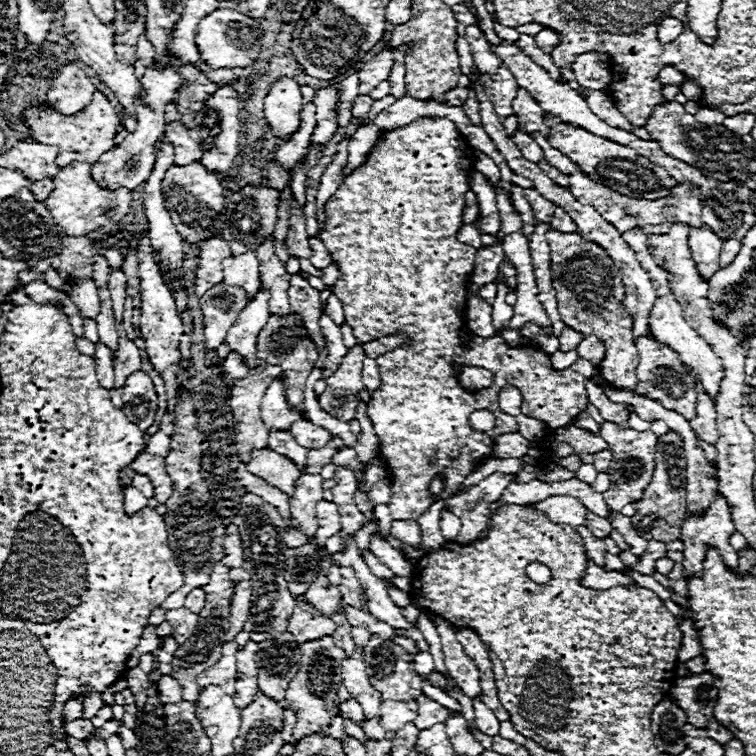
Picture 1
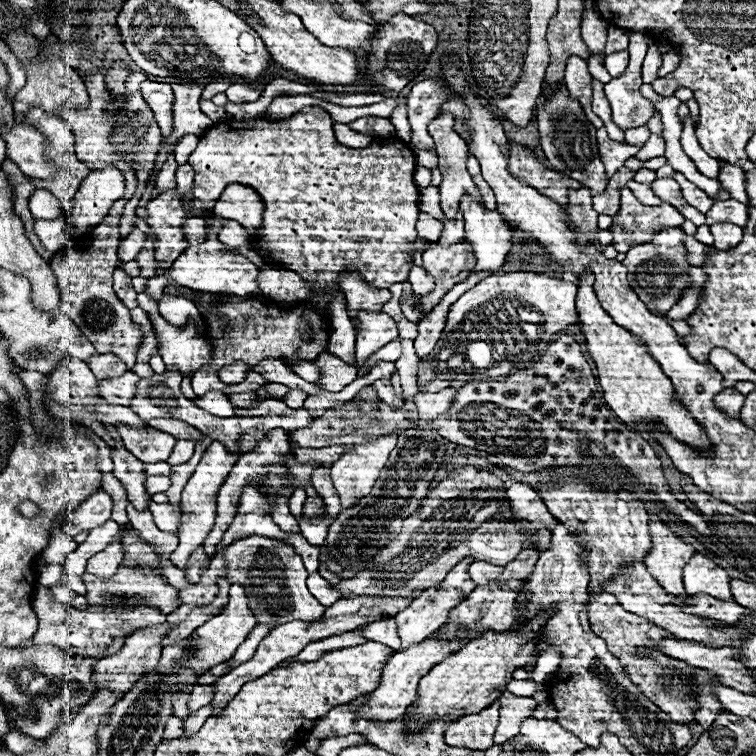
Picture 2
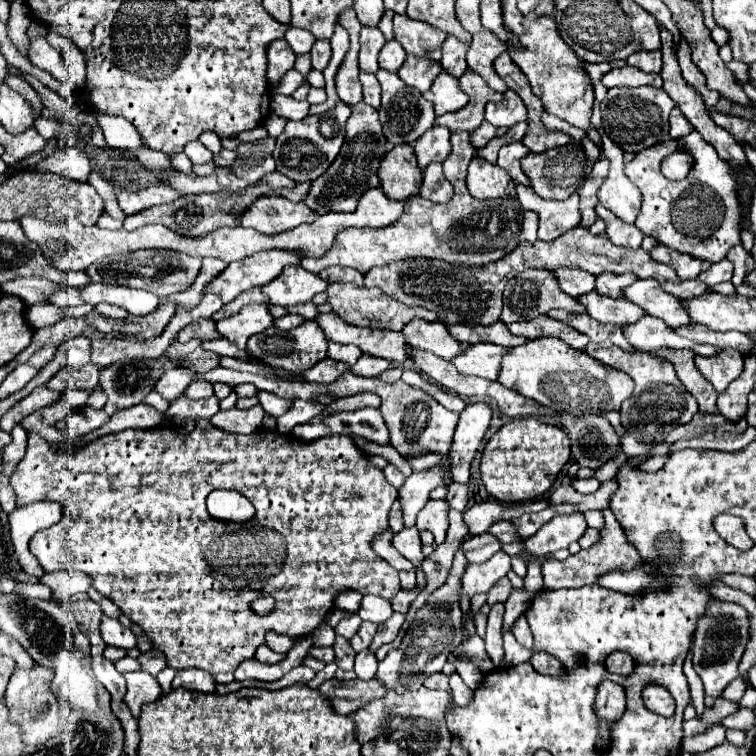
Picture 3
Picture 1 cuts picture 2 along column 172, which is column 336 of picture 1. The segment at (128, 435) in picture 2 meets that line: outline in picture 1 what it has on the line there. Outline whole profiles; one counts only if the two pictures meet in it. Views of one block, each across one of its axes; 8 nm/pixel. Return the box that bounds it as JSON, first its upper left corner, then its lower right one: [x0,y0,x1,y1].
[306,438,344,474]

